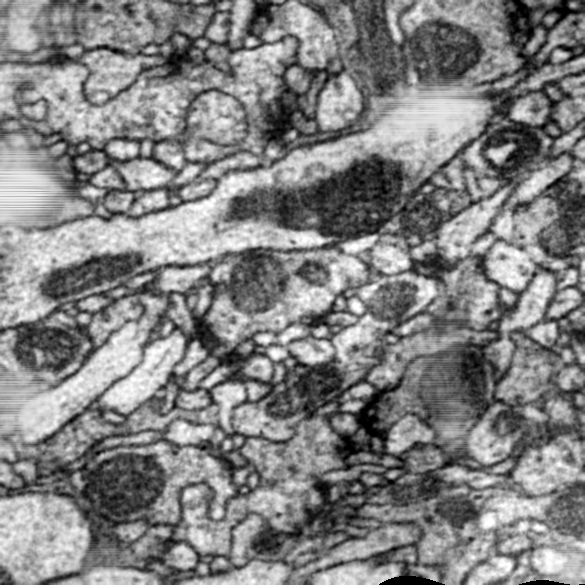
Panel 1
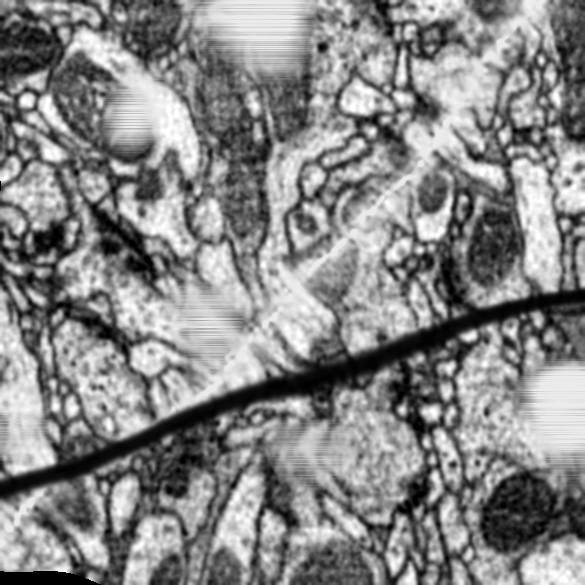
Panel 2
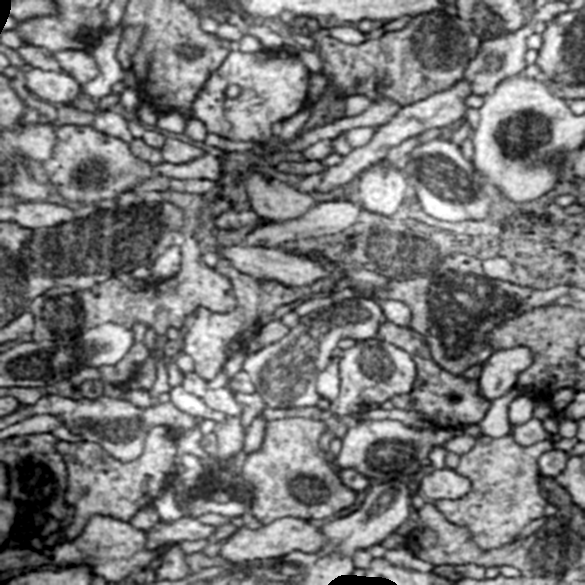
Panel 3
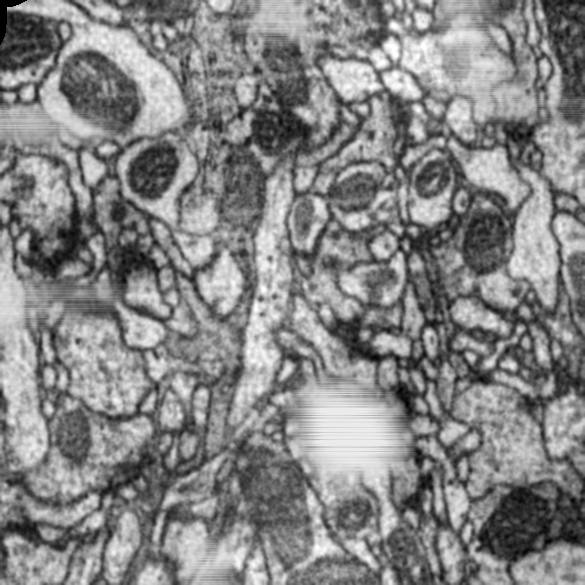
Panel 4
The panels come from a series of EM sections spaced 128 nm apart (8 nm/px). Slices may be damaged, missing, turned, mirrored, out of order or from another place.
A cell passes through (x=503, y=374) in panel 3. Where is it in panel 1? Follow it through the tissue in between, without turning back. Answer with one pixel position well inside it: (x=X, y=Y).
(x=509, y=266)

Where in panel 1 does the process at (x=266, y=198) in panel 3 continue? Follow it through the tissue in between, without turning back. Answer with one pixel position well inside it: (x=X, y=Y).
(x=138, y=174)

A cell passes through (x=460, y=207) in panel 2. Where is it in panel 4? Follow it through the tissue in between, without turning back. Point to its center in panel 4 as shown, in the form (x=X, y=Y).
(x=463, y=198)

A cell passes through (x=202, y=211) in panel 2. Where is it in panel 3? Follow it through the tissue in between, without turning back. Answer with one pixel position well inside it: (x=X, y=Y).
(x=381, y=190)

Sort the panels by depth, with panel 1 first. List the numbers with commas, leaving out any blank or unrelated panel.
1, 3, 4, 2

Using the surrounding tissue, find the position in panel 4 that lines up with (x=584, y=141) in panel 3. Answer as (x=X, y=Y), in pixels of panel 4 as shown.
(x=100, y=26)

